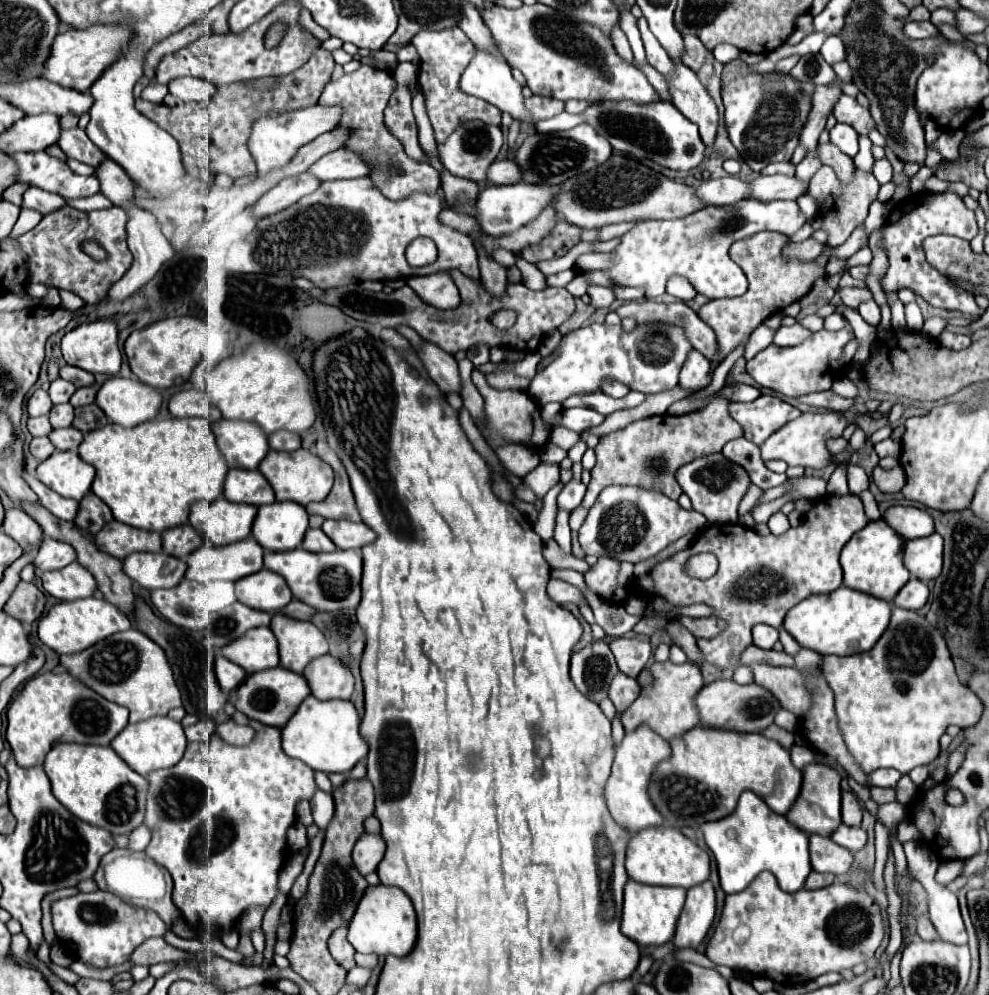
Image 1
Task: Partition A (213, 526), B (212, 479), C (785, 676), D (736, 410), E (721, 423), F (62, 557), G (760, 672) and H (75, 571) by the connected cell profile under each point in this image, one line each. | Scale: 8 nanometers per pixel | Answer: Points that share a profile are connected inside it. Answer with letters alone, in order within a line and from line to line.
A
B
C G
D
E
F
H

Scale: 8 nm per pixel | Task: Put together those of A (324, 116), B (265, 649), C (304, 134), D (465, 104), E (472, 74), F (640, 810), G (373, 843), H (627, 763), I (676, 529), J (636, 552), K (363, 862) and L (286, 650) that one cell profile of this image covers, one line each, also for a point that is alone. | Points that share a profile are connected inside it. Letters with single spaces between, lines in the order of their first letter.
A C
B
D
E
F H
G K
I J
L

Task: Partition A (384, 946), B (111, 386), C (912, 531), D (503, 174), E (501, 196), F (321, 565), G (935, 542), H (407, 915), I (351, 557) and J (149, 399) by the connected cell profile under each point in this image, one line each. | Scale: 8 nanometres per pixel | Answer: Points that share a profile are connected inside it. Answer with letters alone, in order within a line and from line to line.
A H
B J
C
D
E
F I
G

